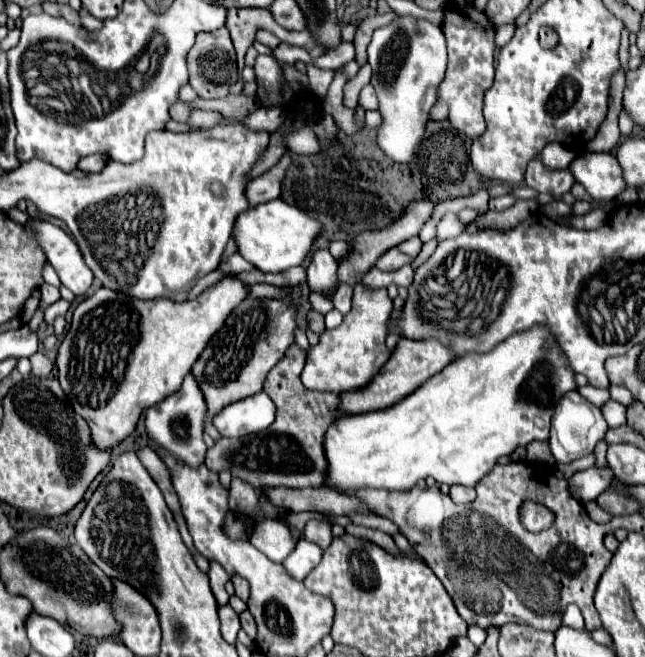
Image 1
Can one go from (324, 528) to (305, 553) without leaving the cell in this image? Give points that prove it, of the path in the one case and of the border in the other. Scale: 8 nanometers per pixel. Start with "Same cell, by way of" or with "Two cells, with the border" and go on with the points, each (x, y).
Two cells, with the border (303, 537), (306, 538), (306, 540), (315, 542), (318, 546), (320, 546), (321, 549), (323, 549)

